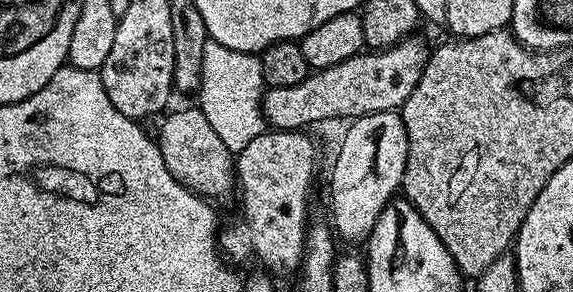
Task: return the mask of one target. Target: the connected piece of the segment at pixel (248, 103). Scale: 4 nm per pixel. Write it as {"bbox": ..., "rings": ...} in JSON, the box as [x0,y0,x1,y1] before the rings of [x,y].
{"bbox":[197,39,265,154],"rings":[[[208,39],[201,59],[200,86],[197,91],[197,107],[205,114],[209,126],[217,133],[217,138],[225,142],[227,149],[237,154],[253,138],[265,131],[263,119],[263,61],[258,55],[241,50],[229,50],[216,40]]]}

